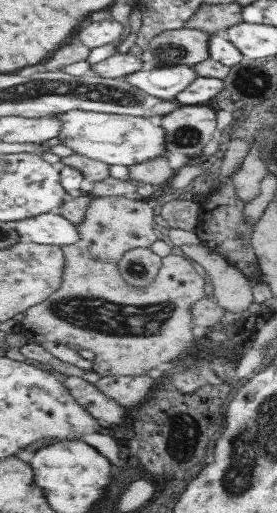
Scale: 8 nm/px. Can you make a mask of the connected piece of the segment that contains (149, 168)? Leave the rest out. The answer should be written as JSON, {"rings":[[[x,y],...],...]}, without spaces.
{"rings":[[[161,155],[157,159],[151,159],[135,166],[129,166],[130,179],[141,181],[154,186],[159,192],[169,184],[176,170],[169,166],[167,155]]]}

